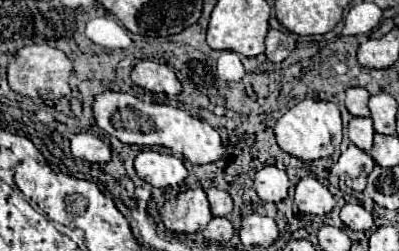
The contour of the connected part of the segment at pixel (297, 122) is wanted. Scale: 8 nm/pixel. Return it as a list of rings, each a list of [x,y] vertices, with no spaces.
[[[305,98],[297,106],[293,106],[289,112],[285,112],[277,124],[275,124],[275,140],[279,148],[295,158],[301,158],[305,162],[309,160],[319,160],[327,158],[339,148],[341,144],[341,116],[339,108],[333,102],[327,100],[315,100],[315,98]]]

